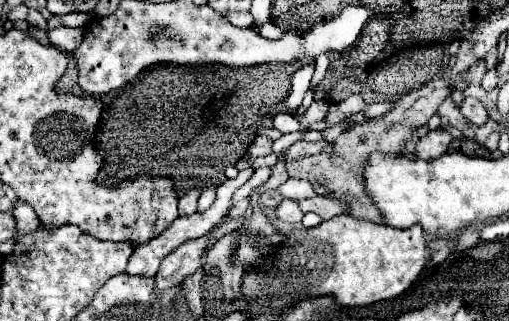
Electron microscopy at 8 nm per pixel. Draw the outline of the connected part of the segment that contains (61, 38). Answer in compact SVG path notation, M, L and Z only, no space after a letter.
M57 27L49 31L49 41L53 47L71 53L83 39L83 29L71 29L71 27Z

